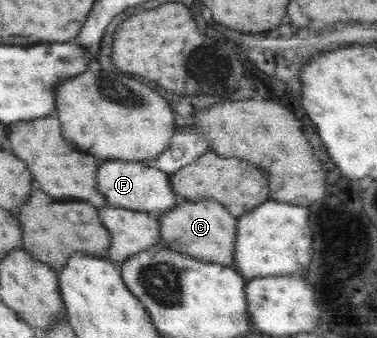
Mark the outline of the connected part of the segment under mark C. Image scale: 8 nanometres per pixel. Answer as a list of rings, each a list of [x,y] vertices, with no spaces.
[[[182,199],[177,206],[171,210],[166,210],[157,217],[160,222],[160,231],[162,244],[173,251],[187,254],[191,258],[199,258],[203,262],[216,262],[226,267],[235,269],[234,254],[237,236],[237,220],[233,215],[221,204],[213,199],[200,200],[193,202],[192,200]]]

